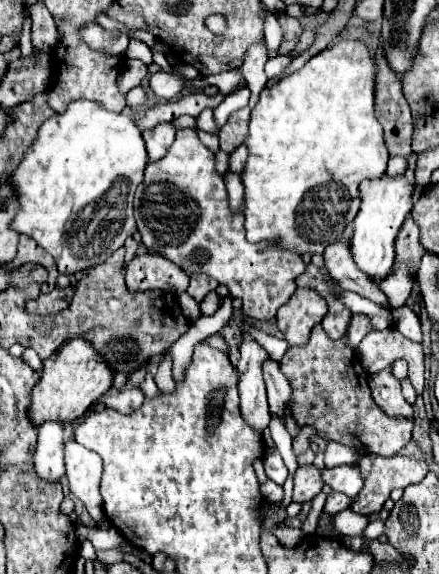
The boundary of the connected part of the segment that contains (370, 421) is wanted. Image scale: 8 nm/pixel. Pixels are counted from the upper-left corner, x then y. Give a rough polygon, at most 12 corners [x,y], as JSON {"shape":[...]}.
{"shape":[[314,328],[280,370],[300,428],[394,456],[412,418],[374,402],[348,338]]}

